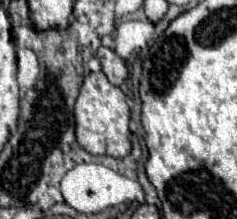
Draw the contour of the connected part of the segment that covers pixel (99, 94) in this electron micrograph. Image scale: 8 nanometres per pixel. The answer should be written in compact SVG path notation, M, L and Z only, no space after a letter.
M91 72L89 76L85 76L81 94L75 102L77 142L89 154L105 154L105 156L113 156L113 158L125 158L131 152L129 120L131 120L131 112L129 112L125 94L117 86L113 86L103 72Z

